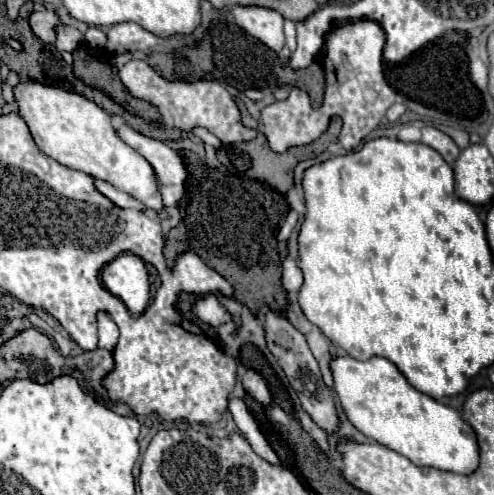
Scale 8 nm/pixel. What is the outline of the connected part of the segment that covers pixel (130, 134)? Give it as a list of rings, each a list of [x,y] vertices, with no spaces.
[[[122,125],[118,129],[118,135],[124,143],[132,145],[134,151],[146,157],[146,161],[154,167],[160,179],[160,193],[164,197],[164,207],[168,209],[178,205],[186,195],[186,181],[188,181],[188,169],[184,165],[184,157],[180,155],[180,151],[168,147],[164,141],[150,139],[128,125]]]

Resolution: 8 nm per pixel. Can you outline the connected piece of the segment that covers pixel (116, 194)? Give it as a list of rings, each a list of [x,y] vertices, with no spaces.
[[[96,179],[94,183],[96,183],[96,189],[98,189],[100,193],[108,195],[108,199],[112,199],[118,207],[136,207],[136,209],[140,209],[140,211],[146,209],[142,203],[136,203],[136,199],[132,199],[130,195],[124,195],[122,191],[116,191],[112,185],[108,185],[108,183],[100,183],[98,179]]]

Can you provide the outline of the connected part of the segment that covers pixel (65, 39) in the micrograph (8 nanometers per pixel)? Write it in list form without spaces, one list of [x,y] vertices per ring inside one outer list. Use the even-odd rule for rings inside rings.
[[[58,25],[54,31],[56,31],[58,51],[74,51],[84,41],[84,35],[70,25]]]

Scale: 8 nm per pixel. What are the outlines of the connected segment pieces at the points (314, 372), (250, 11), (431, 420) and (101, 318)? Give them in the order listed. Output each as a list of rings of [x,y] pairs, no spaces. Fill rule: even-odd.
[[[266,311],[266,341],[268,341],[268,347],[270,351],[274,353],[274,357],[278,359],[280,367],[284,369],[290,385],[294,387],[294,391],[298,393],[298,399],[304,407],[304,411],[312,417],[312,421],[326,433],[338,433],[338,425],[340,425],[340,419],[338,419],[338,413],[336,413],[336,403],[334,403],[334,391],[332,387],[328,387],[322,379],[322,373],[320,373],[320,367],[318,367],[318,361],[314,359],[308,343],[306,343],[306,337],[282,315],[274,313],[274,311]]]
[[[232,7],[234,21],[254,39],[262,41],[272,51],[280,51],[286,45],[284,37],[284,17],[266,7]]]
[[[338,357],[332,361],[332,373],[334,391],[346,417],[368,439],[408,457],[420,467],[434,467],[460,475],[470,475],[478,469],[478,437],[462,419],[462,413],[414,389],[392,361],[384,357],[372,357],[368,361]]]
[[[102,311],[96,315],[96,321],[98,321],[98,337],[100,337],[98,347],[104,347],[104,349],[112,351],[116,341],[118,341],[118,327],[116,327],[116,323],[110,319],[108,313],[102,313]]]

